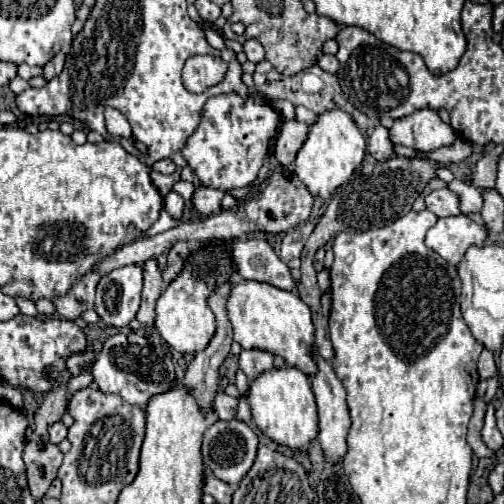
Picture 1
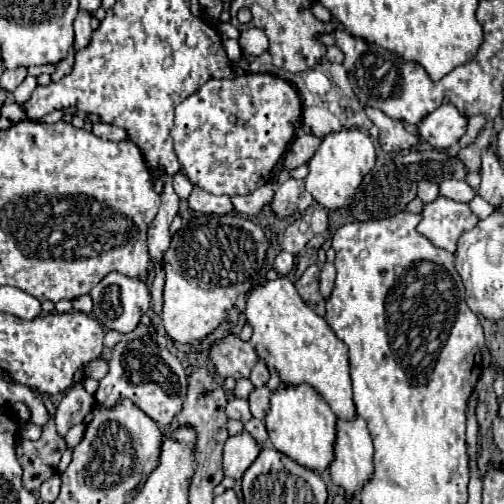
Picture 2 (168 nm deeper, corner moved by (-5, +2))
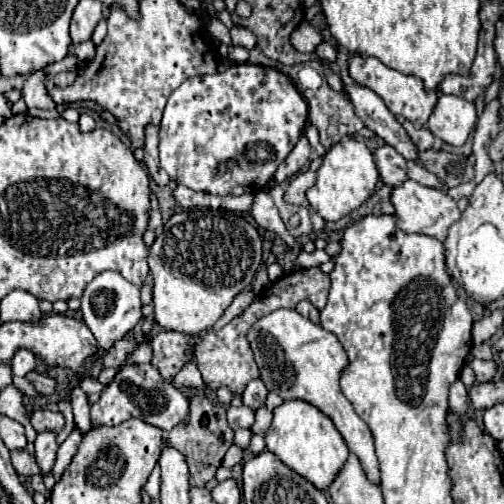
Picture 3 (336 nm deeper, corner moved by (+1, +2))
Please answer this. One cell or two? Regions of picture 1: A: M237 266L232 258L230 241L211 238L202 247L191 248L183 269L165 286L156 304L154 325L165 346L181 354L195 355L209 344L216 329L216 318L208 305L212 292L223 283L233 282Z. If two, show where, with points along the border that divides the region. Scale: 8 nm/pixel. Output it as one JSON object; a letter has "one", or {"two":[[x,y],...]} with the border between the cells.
{"A":"one"}

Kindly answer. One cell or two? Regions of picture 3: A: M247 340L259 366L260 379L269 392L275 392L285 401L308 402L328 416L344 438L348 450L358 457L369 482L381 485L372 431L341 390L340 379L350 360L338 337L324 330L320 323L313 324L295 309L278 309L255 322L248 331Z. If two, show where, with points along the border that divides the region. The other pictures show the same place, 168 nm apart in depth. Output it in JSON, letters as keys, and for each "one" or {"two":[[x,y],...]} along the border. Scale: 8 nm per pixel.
{"A":"one"}

